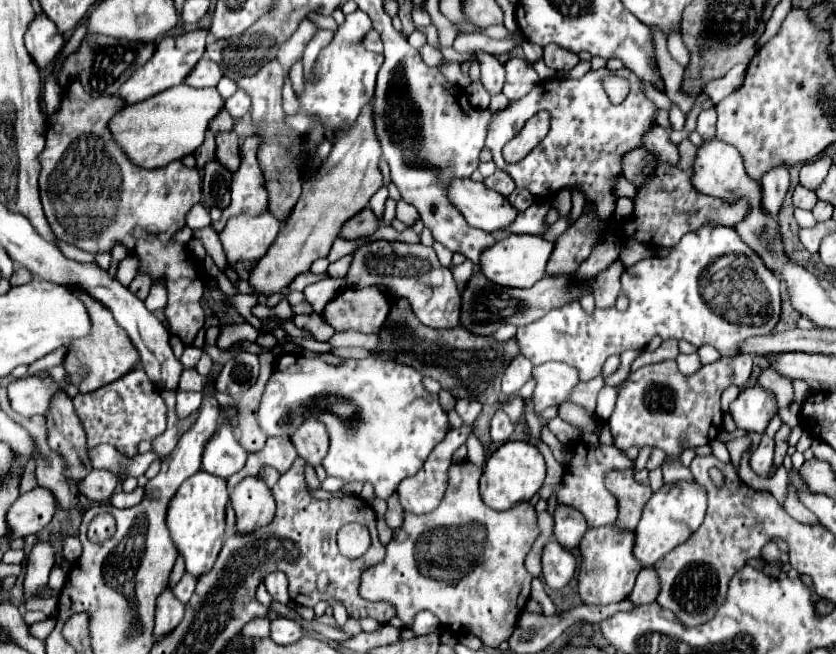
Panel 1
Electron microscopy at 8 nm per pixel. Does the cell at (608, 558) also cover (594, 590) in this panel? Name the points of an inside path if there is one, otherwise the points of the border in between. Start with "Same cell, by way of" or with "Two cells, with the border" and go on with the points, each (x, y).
Same cell, by way of (610, 578)

